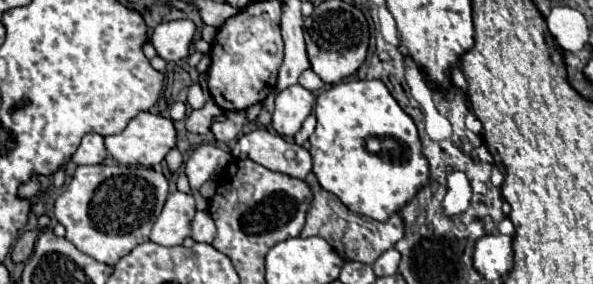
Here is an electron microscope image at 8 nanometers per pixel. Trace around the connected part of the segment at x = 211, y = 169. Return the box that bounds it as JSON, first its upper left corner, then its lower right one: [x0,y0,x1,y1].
[184,143,232,211]

